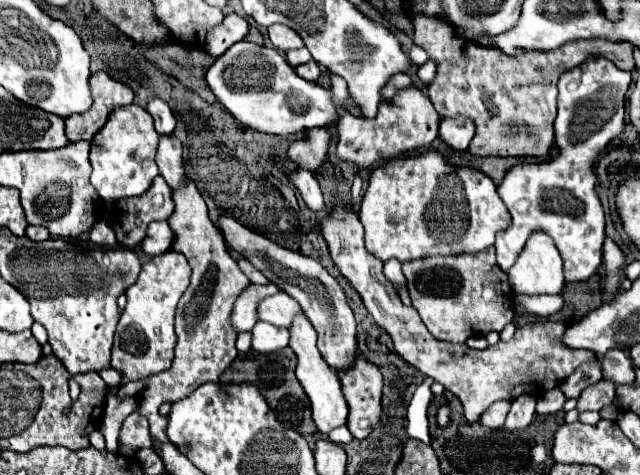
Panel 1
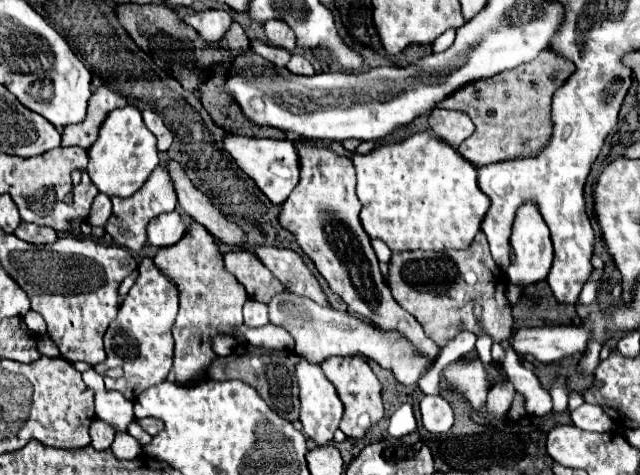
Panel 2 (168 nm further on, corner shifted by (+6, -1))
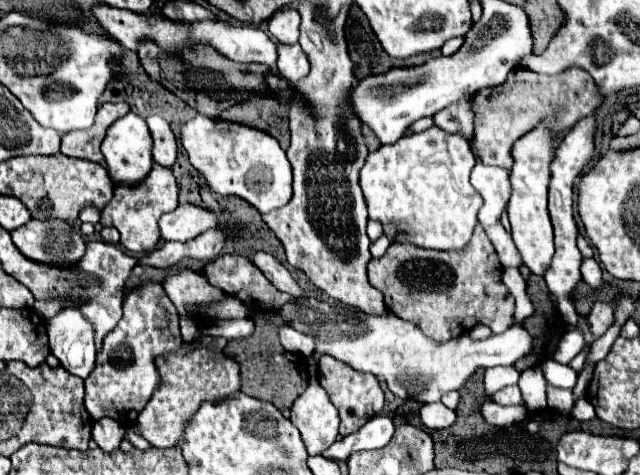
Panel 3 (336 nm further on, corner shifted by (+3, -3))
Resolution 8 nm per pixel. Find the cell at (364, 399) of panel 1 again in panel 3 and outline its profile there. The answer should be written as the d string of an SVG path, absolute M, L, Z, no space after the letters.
M322 356L320 362L318 362L318 382L324 386L332 404L340 412L340 420L342 420L340 422L340 434L342 436L356 432L358 428L364 426L366 420L378 416L384 408L384 392L382 392L380 382L376 380L374 374L356 372L350 366L346 366L344 362L338 362L330 356Z

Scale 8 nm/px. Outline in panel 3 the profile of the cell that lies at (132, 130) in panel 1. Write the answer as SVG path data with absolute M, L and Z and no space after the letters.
M128 112L126 116L118 118L118 122L114 122L114 126L110 126L110 130L102 142L102 154L106 158L106 170L110 174L110 180L116 186L118 184L136 186L138 182L142 182L154 166L152 140L150 140L150 132L148 132L144 118L140 118L134 112Z

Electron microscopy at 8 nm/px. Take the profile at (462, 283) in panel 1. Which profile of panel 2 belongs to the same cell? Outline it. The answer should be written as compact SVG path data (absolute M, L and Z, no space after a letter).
M479 232L471 244L471 248L463 250L443 250L443 252L423 252L423 250L411 250L411 252L391 252L389 260L389 276L385 278L393 298L397 304L407 310L415 320L423 326L425 334L439 346L443 348L457 332L469 330L475 332L477 322L473 316L473 306L479 304L483 308L483 326L491 334L493 340L507 340L513 332L513 314L511 306L507 302L507 276L505 272L493 262L489 254L489 244L483 232Z

